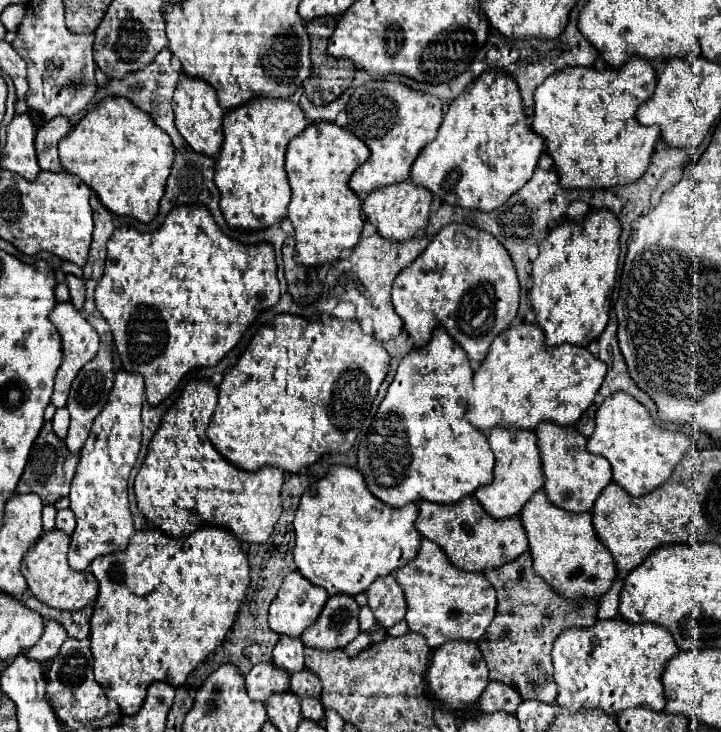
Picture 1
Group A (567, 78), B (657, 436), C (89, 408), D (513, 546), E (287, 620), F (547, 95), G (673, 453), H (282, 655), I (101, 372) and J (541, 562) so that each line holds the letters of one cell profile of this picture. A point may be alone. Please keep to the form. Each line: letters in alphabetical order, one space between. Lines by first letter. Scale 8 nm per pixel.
A F
B G
C I
D
E
H
J

